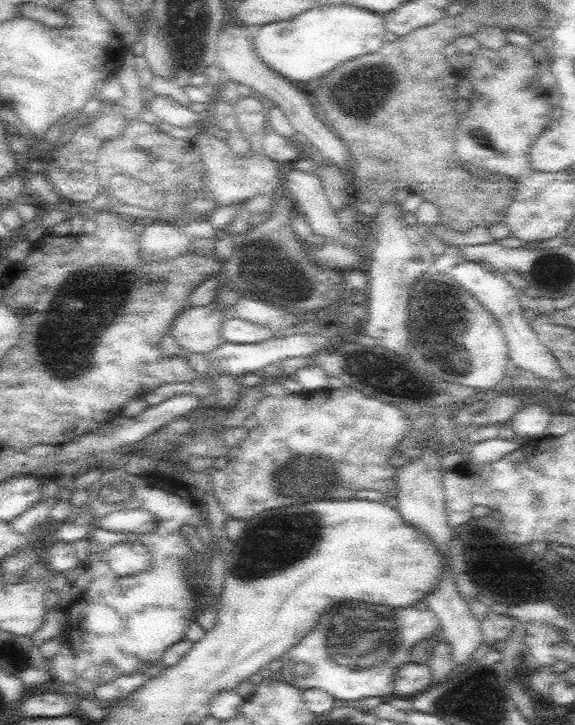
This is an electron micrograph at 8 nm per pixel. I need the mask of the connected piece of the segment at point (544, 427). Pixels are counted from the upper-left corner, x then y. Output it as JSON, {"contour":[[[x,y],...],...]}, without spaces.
{"contour":[[[543,403],[519,410],[509,422],[503,426],[512,428],[516,435],[527,437],[530,442],[543,441],[547,436],[551,414]]]}

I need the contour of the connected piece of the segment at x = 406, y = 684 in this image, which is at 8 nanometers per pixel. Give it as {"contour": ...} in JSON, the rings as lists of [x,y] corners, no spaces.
{"contour":[[[404,664],[394,679],[394,693],[400,698],[416,696],[432,686],[432,668],[430,664]]]}

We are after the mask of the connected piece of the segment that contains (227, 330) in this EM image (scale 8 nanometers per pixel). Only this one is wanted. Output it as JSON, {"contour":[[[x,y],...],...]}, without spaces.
{"contour":[[[237,316],[224,320],[224,326],[222,326],[222,339],[233,345],[256,344],[280,334],[280,332],[272,331],[268,325],[252,323]]]}

